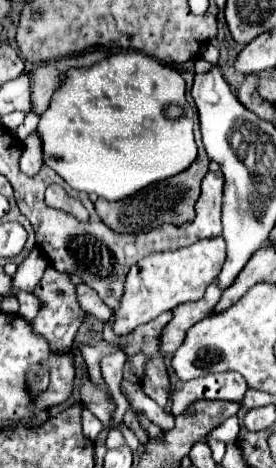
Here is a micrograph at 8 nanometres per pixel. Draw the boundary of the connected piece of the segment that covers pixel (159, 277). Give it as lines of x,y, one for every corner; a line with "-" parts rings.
223,236
203,238
187,248
175,252
157,252
139,260
125,280
125,292
121,298
121,306
115,312
113,330
121,336
131,332
133,328
155,320
159,314
173,310
183,302
193,302
203,298
205,288
215,280
221,264
225,262
225,240

